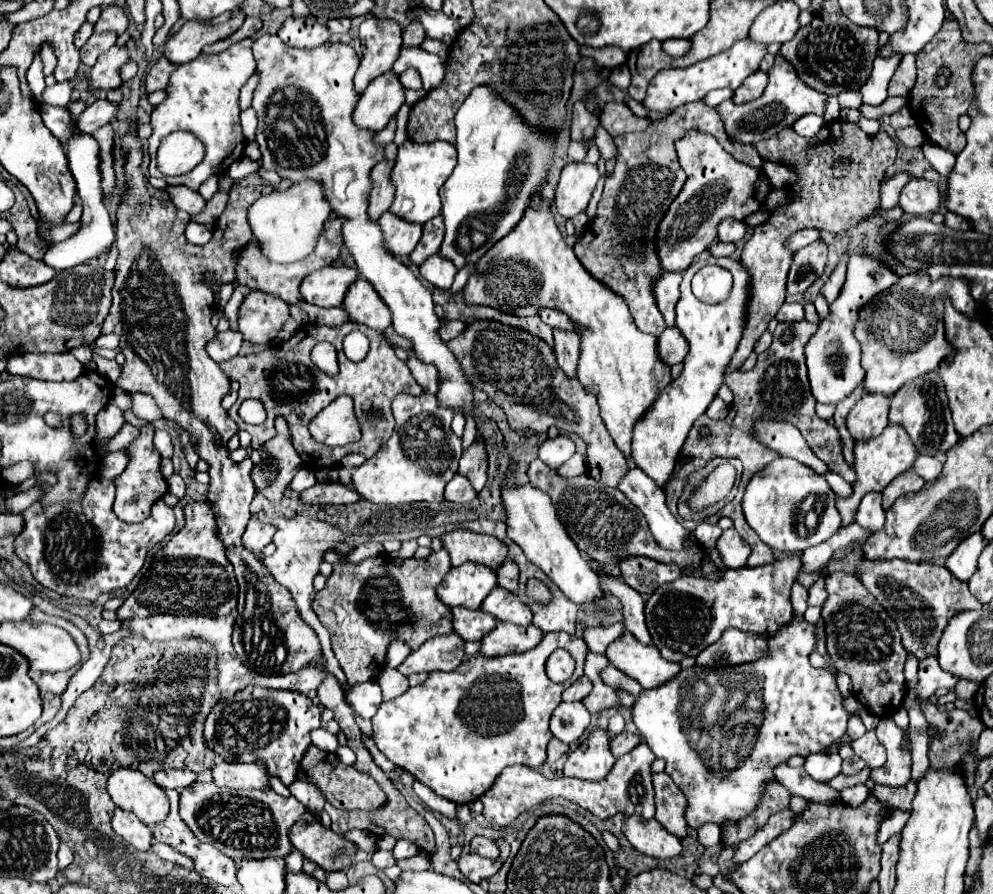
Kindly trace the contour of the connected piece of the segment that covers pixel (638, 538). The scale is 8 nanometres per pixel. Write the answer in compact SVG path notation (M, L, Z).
M540 459L530 463L528 477L534 487L540 487L544 493L550 495L552 503L558 509L560 521L568 527L568 533L572 535L572 541L578 545L578 549L588 559L596 559L604 563L608 569L616 569L616 563L624 559L624 555L644 555L656 561L678 563L680 567L698 565L704 559L704 549L700 551L700 545L692 545L688 551L680 551L680 553L664 551L652 539L652 533L648 531L648 523L644 523L644 515L640 515L640 511L636 511L636 507L628 503L628 497L620 489L596 483L588 475L580 475L574 479L560 477Z

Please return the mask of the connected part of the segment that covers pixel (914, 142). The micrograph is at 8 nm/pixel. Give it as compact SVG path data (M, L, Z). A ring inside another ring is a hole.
M906 127L906 129L898 129L896 131L896 139L900 141L900 143L904 143L906 147L920 147L920 145L924 145L926 143L926 137L924 137L924 133L918 129L918 127Z

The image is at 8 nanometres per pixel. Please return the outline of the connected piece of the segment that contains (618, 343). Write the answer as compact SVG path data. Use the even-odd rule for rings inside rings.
M542 187L530 195L530 203L518 225L476 263L476 271L464 285L464 301L518 317L536 315L542 307L570 315L582 327L578 381L586 391L596 395L610 437L626 459L630 459L632 429L656 401L658 393L672 381L670 367L658 359L656 337L636 329L628 305L588 275L562 239L550 209L552 203L544 201Z

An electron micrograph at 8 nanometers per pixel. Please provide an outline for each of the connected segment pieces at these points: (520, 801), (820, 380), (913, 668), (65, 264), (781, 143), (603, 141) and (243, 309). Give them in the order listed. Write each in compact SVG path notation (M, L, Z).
M640 743L630 753L616 759L616 763L614 763L612 771L606 775L606 779L602 779L598 783L570 779L570 777L550 779L550 777L544 777L542 773L538 773L536 769L530 769L524 765L512 765L512 767L506 767L498 775L496 783L480 797L480 801L484 803L482 815L492 825L508 827L520 813L532 811L548 799L566 799L566 801L572 801L572 803L580 805L582 809L590 811L592 815L596 815L602 821L614 817L616 813L652 819L654 817L654 787L652 787L652 771L650 771L652 761L654 761L652 751L646 747L646 743Z
M866 255L850 257L842 293L836 299L836 305L830 305L830 315L820 323L818 331L806 345L810 391L818 403L840 403L864 381L864 369L860 365L860 343L852 333L852 325L856 325L860 307L868 303L874 295L896 283L896 279L898 279L896 273L892 273L888 267L884 267L872 257Z
M908 655L908 661L906 661L906 685L908 689L916 687L918 683L918 659L914 655Z
M44 105L42 107L42 121L44 125L50 129L50 132L57 137L62 143L68 146L68 161L70 161L70 171L76 179L76 187L80 187L80 203L82 203L82 219L80 219L80 231L76 231L70 239L50 245L46 255L44 255L44 263L50 265L56 271L64 271L88 261L94 261L102 255L106 255L110 251L110 247L116 241L114 235L114 227L110 221L110 215L102 203L102 187L100 187L100 159L98 159L98 143L94 141L94 137L90 134L83 134L76 131L71 115L68 115L66 109L60 107L52 107L52 105Z
M836 119L832 123L826 123L820 133L810 139L800 137L792 127L786 127L780 135L762 143L752 143L752 147L764 161L790 167L796 173L798 181L788 187L792 193L792 201L774 209L768 221L754 227L752 239L742 249L742 263L752 275L752 295L748 303L748 323L740 347L736 349L736 355L732 357L726 373L736 371L738 365L752 353L758 337L766 331L768 323L786 301L786 277L792 263L792 251L786 249L786 241L792 233L808 227L842 233L874 215L880 215L882 219L894 223L898 223L904 215L900 207L880 207L880 183L886 169L898 155L898 145L886 131L878 131L874 137L868 137L858 127L858 123Z
M598 125L598 131L596 131L596 137L594 137L598 149L600 149L600 155L604 161L608 159L616 159L616 145L614 145L614 139L604 131L604 127Z
M250 291L238 309L240 333L254 345L268 345L288 317L288 305L264 291Z

